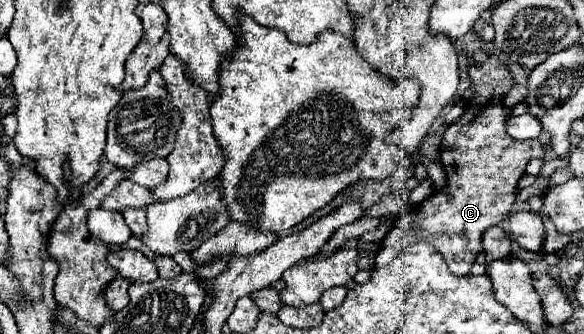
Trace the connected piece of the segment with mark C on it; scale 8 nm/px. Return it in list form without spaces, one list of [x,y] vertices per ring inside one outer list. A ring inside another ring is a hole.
[[[478,51],[470,61],[470,79],[472,79],[476,97],[468,103],[464,115],[458,121],[454,121],[442,135],[440,159],[442,159],[442,165],[446,169],[446,177],[448,177],[448,181],[446,181],[448,193],[430,195],[420,205],[416,205],[416,209],[412,207],[410,213],[400,217],[400,221],[392,227],[392,231],[382,241],[380,253],[376,255],[376,267],[384,267],[394,249],[406,249],[414,243],[428,243],[428,245],[436,247],[438,253],[442,253],[448,269],[454,275],[460,275],[460,277],[468,275],[472,263],[476,261],[476,255],[482,251],[482,233],[488,227],[500,223],[502,217],[512,209],[512,205],[516,201],[518,181],[524,175],[528,161],[532,157],[544,155],[544,147],[540,141],[536,141],[536,139],[534,141],[516,141],[506,135],[504,125],[506,125],[506,119],[510,117],[510,111],[502,109],[502,99],[514,83],[510,81],[508,71],[504,69],[504,61],[500,61],[496,55],[488,55],[486,51]]]

